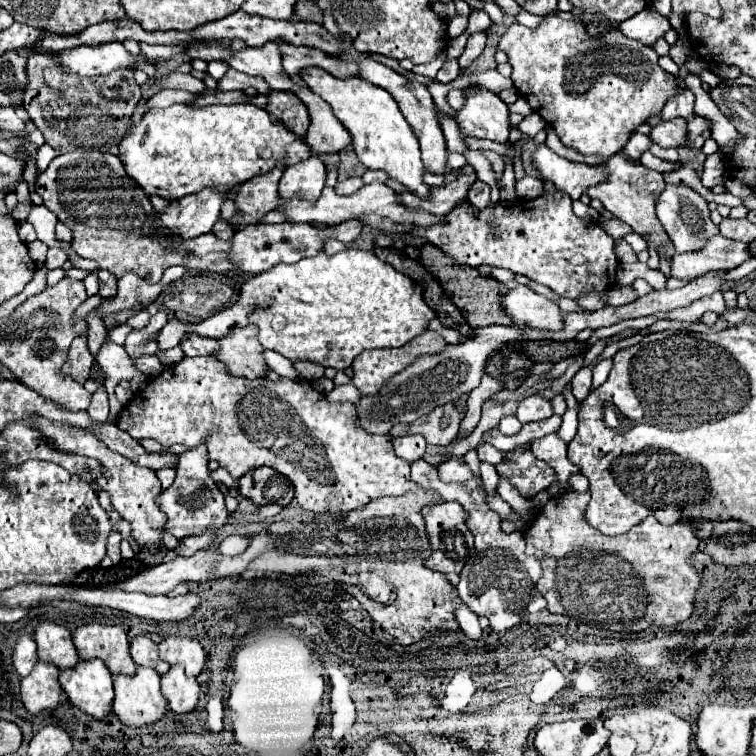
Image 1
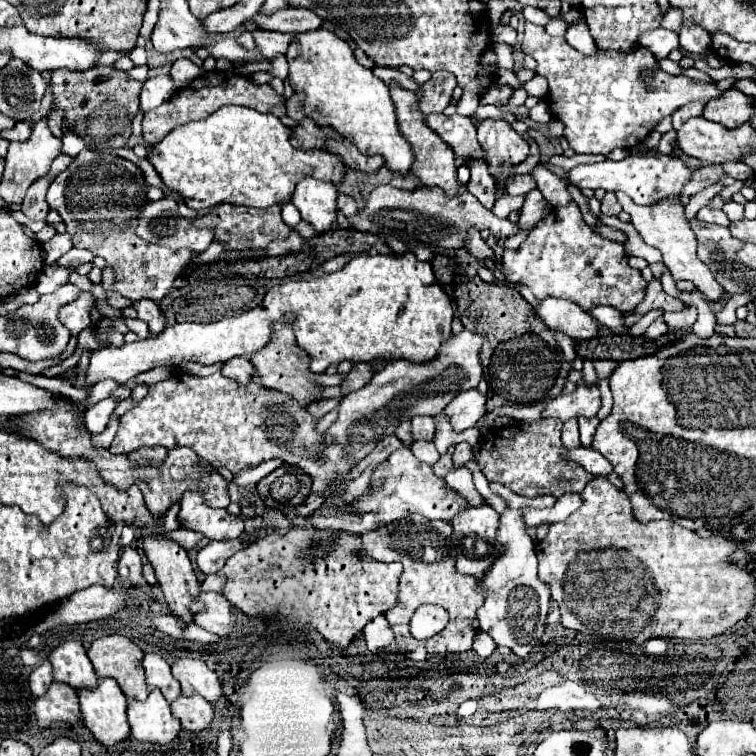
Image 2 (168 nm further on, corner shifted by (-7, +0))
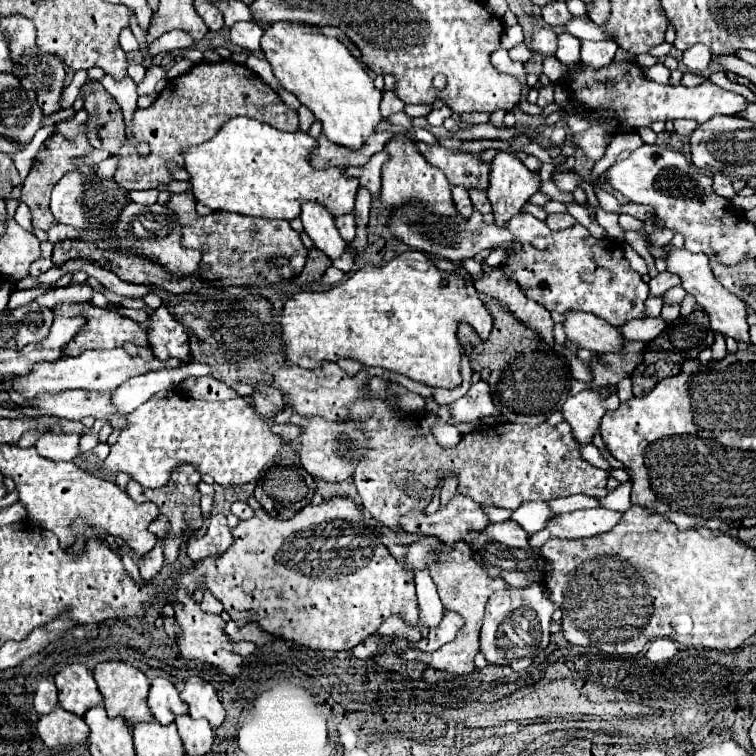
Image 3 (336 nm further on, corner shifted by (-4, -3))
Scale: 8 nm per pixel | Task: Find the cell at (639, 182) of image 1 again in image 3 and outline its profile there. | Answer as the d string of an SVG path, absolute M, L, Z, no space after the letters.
M667 248L667 266L669 272L679 274L683 288L687 290L687 294L695 296L695 300L703 306L703 310L709 314L711 318L711 328L713 332L721 332L723 336L731 336L737 342L745 342L749 344L749 324L747 324L747 304L737 298L735 294L731 294L729 290L725 290L713 276L711 266L709 266L709 258L705 254L691 254L685 248Z

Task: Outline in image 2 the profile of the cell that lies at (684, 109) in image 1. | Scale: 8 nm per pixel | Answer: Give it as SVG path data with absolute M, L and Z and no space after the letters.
M692 101L692 103L686 103L684 107L680 107L674 115L672 115L672 121L674 121L674 129L680 129L684 121L692 119L692 117L700 117L702 111L704 111L704 105L702 101Z

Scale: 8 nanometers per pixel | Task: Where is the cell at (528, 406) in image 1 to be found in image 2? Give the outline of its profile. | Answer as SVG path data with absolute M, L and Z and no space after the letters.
M578 383L576 391L570 395L558 395L554 399L544 401L542 417L554 417L560 421L568 421L570 417L594 417L600 409L600 391L596 385Z

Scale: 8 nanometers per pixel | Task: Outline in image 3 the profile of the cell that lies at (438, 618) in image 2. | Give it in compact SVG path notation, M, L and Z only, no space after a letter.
M445 612L443 620L439 626L429 630L427 638L421 638L421 642L413 644L413 648L421 650L421 652L435 652L439 650L443 644L455 640L457 632L463 628L463 618L457 612Z

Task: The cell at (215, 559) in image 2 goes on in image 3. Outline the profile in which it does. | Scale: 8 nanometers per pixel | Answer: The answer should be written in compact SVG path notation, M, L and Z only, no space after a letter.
M199 588L195 594L193 594L193 598L195 598L195 602L207 612L207 614L221 614L221 602L215 598L215 596L211 596L207 590L203 590L203 588Z

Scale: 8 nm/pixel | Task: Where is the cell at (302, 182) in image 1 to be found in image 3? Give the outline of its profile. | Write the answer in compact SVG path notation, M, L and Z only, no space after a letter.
M303 204L301 222L305 226L307 236L313 240L315 248L325 252L331 260L341 258L347 242L339 236L335 228L335 218L327 212L327 208L319 208L319 204Z

